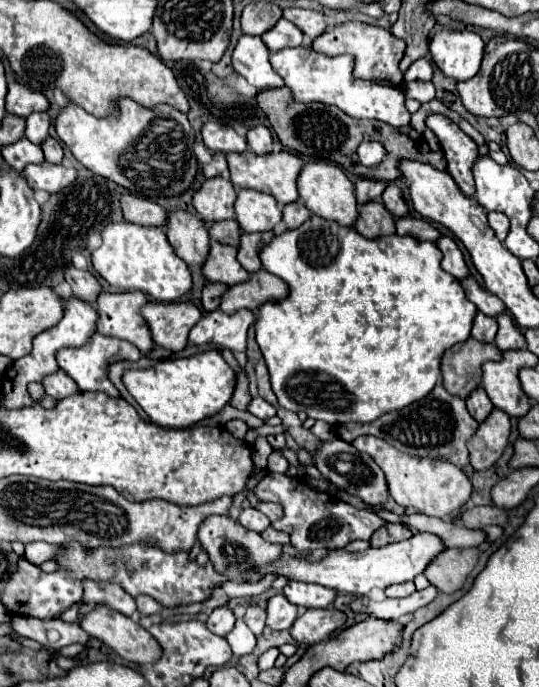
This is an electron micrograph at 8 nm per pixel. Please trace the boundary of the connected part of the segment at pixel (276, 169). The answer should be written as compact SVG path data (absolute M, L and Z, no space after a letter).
M244 151L244 153L230 153L228 157L228 167L230 167L230 175L232 175L232 183L236 187L242 189L254 189L254 191L262 191L272 195L278 205L288 205L298 201L298 173L302 171L304 161L288 151L280 151L280 153L268 153L268 155L256 155L252 151Z

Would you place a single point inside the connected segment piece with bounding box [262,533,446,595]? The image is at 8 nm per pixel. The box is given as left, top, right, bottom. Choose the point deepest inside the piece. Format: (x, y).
(361, 572)

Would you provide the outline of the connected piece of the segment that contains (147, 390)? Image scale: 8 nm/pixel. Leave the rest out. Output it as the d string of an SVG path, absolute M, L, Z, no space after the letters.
M206 351L192 357L162 361L152 369L126 371L124 385L154 425L188 429L198 421L220 413L224 405L230 403L236 389L236 371L218 351Z

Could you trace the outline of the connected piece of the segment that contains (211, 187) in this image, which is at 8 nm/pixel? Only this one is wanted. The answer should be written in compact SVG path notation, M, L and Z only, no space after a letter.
M222 177L206 179L206 183L194 193L194 209L206 225L214 221L234 219L236 189L230 181Z

